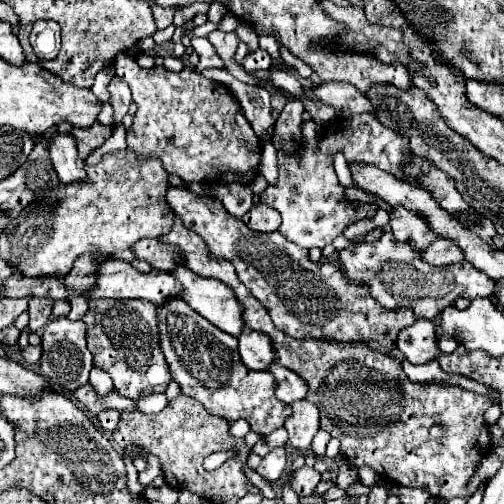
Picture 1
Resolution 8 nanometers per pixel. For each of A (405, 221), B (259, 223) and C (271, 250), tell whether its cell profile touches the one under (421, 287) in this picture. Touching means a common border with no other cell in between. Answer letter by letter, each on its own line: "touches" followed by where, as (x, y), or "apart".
A: touches (395, 238)
B: apart
C: touches (374, 296)

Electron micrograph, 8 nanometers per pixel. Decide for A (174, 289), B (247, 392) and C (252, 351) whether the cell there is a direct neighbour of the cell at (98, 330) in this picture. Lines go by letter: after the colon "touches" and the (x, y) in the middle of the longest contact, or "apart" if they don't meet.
A: touches (126, 298)
B: touches (160, 344)
C: apart

